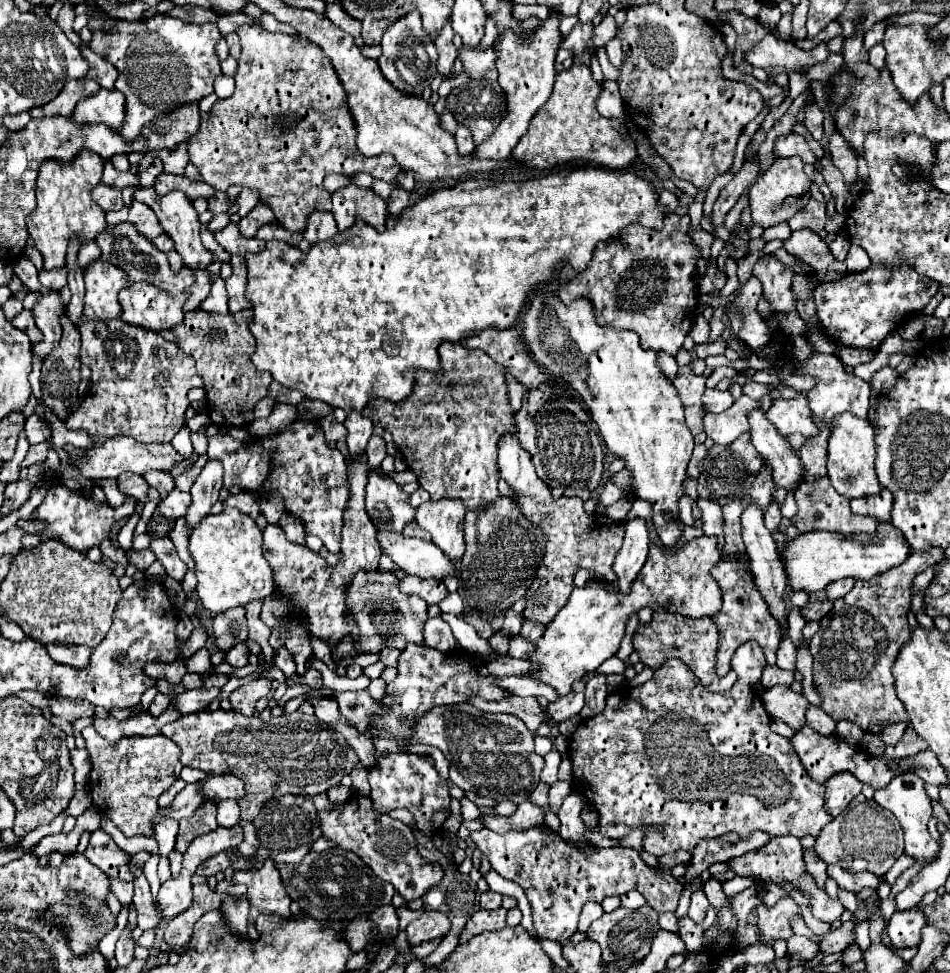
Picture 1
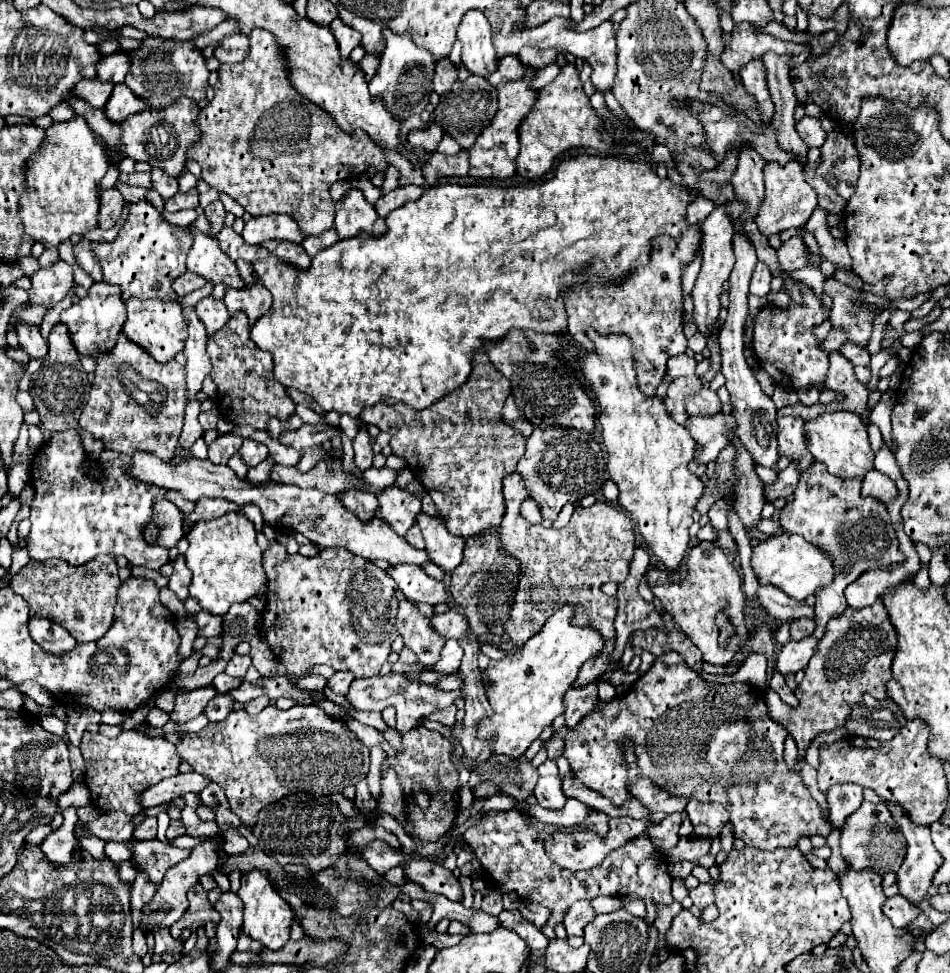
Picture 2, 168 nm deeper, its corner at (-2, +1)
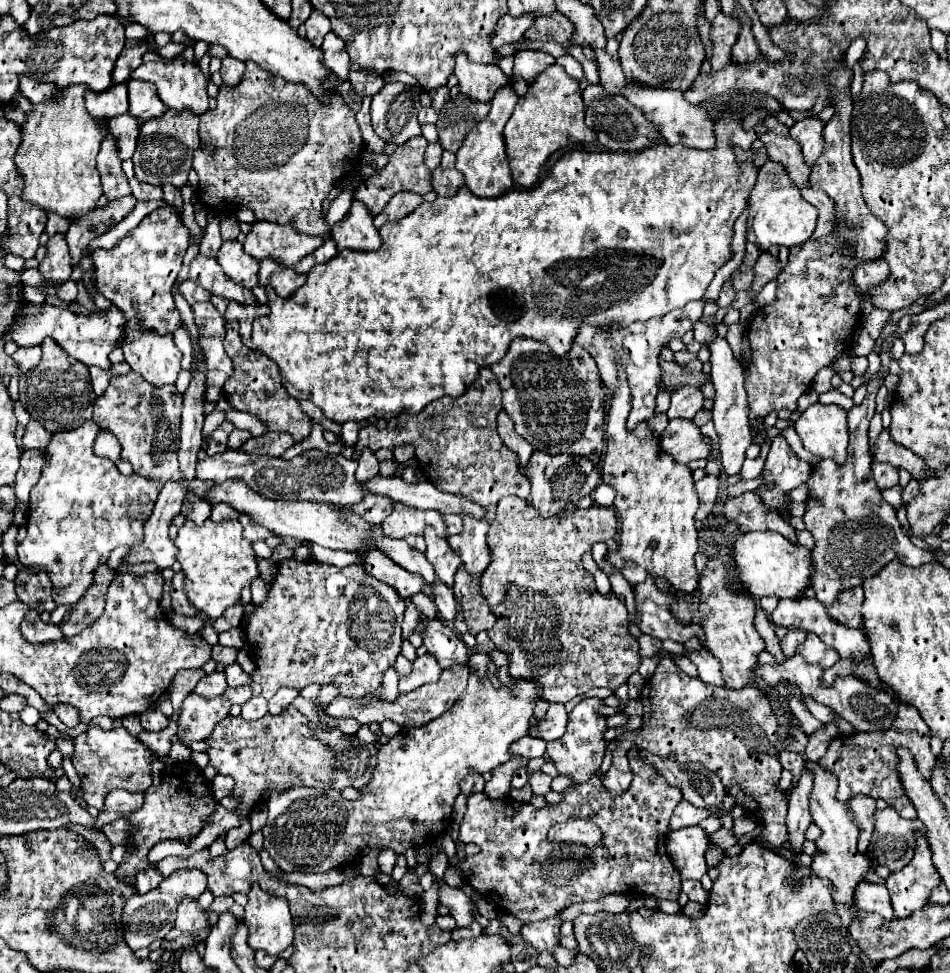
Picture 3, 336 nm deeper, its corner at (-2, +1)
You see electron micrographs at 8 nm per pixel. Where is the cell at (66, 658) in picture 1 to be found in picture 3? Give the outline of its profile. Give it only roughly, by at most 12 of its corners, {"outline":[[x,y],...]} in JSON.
{"outline":[[34,610],[24,616],[22,638],[34,644],[64,638],[58,626],[42,622]]}

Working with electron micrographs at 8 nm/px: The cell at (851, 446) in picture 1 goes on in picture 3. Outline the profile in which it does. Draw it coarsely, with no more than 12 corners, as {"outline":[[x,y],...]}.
{"outline":[[812,404],[794,424],[806,450],[846,462],[840,406]]}

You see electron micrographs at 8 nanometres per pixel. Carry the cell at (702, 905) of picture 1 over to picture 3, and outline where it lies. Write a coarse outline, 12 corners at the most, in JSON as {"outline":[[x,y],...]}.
{"outline":[[682,880],[680,890],[698,904],[708,902],[708,892],[698,880]]}

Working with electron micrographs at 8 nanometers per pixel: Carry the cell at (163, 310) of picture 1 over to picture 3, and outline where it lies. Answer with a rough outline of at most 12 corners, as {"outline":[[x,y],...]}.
{"outline":[[128,322],[122,352],[152,386],[176,384],[182,352],[172,334]]}

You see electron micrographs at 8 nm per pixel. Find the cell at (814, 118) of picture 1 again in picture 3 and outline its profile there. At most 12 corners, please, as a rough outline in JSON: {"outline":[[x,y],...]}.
{"outline":[[800,120],[790,136],[802,146],[806,166],[822,154],[824,122]]}

